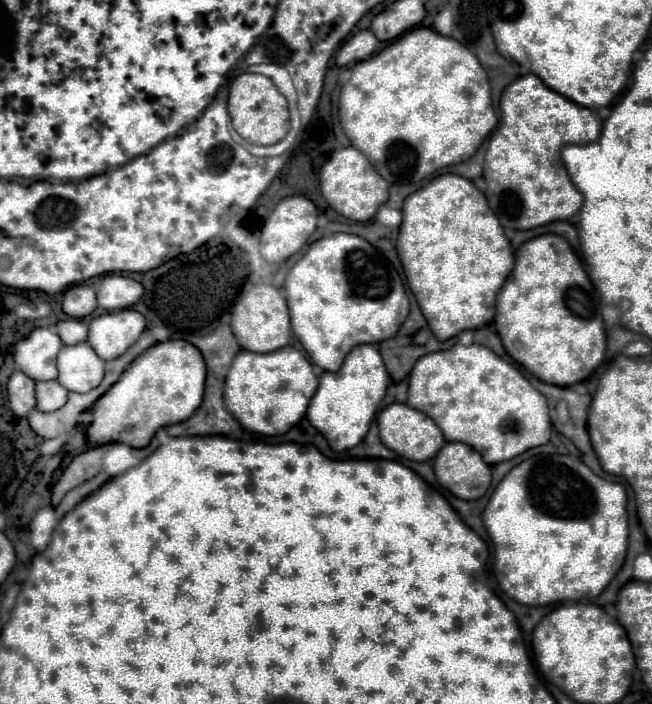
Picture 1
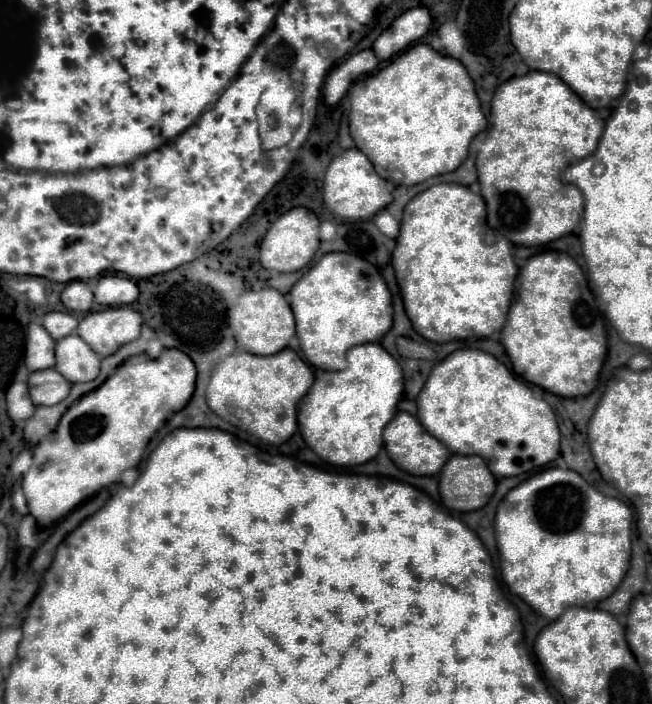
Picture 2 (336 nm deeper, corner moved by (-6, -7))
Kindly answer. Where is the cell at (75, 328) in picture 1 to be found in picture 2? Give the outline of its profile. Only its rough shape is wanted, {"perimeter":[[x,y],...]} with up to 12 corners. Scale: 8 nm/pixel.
{"perimeter":[[53,311],[43,317],[43,327],[55,341],[77,331],[75,315]]}

